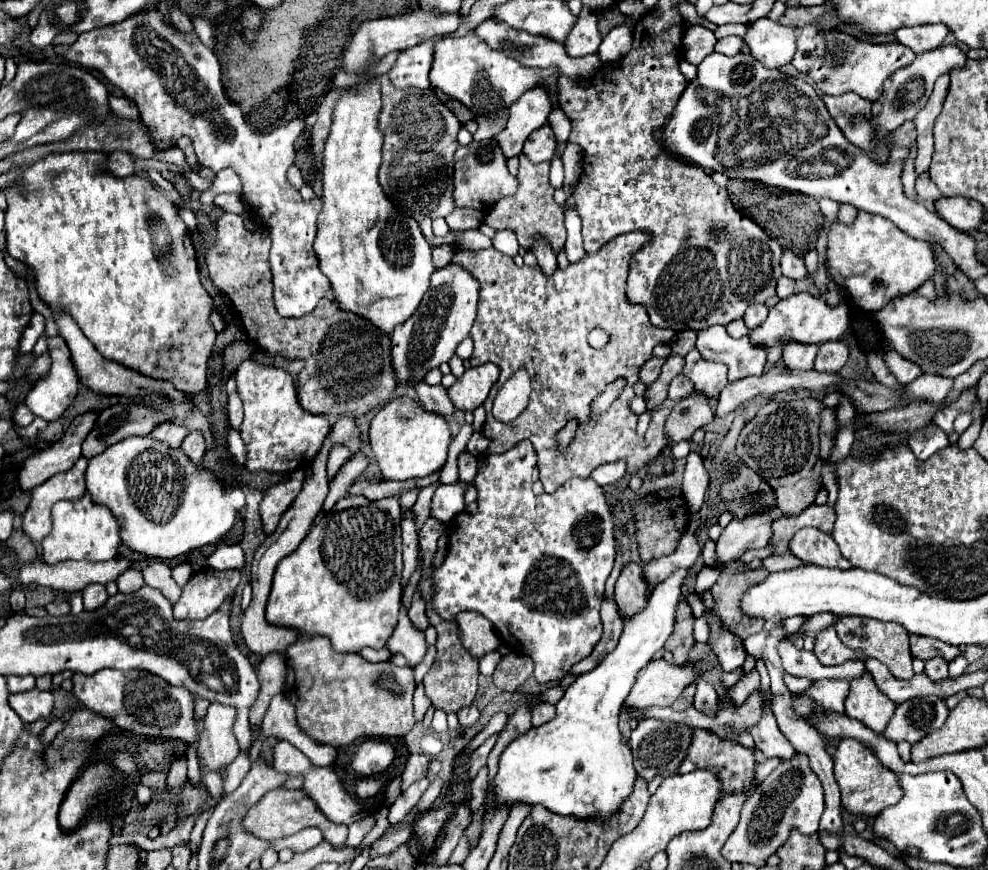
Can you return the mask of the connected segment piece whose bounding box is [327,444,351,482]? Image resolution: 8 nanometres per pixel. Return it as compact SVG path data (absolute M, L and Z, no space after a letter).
M333 446L331 452L329 452L329 460L327 460L327 478L329 482L333 480L333 476L339 472L339 468L349 460L351 452L345 448L345 446Z

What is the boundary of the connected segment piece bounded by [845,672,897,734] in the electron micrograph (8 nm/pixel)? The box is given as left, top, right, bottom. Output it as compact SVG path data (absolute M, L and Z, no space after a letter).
M869 672L859 678L853 678L849 686L851 688L845 698L845 714L867 724L873 732L883 734L891 716L895 714L897 704L883 696Z

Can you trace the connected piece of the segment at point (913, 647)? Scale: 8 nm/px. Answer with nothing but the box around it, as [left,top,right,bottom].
[909,634,959,662]

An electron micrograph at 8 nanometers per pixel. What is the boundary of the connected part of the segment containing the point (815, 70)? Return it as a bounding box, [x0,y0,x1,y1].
[791,18,915,100]

